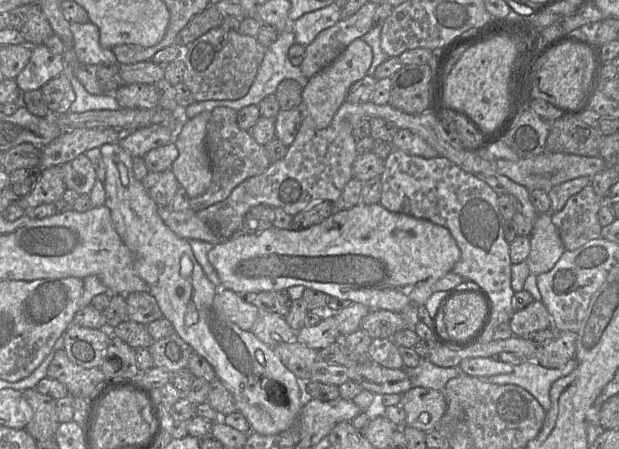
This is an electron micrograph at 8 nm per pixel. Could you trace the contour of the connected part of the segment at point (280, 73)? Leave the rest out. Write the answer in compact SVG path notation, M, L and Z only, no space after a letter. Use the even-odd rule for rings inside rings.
M291 29L280 32L276 41L266 48L266 53L258 68L256 78L249 92L244 97L237 100L208 100L195 102L184 110L181 110L183 119L192 118L201 112L211 112L217 107L228 107L238 112L243 107L249 105L258 105L260 101L266 96L274 95L277 86L284 79L293 79L297 81L302 88L304 88L307 85L309 78L305 77L301 68L299 66L294 66L288 58L288 50L295 42L295 35Z

